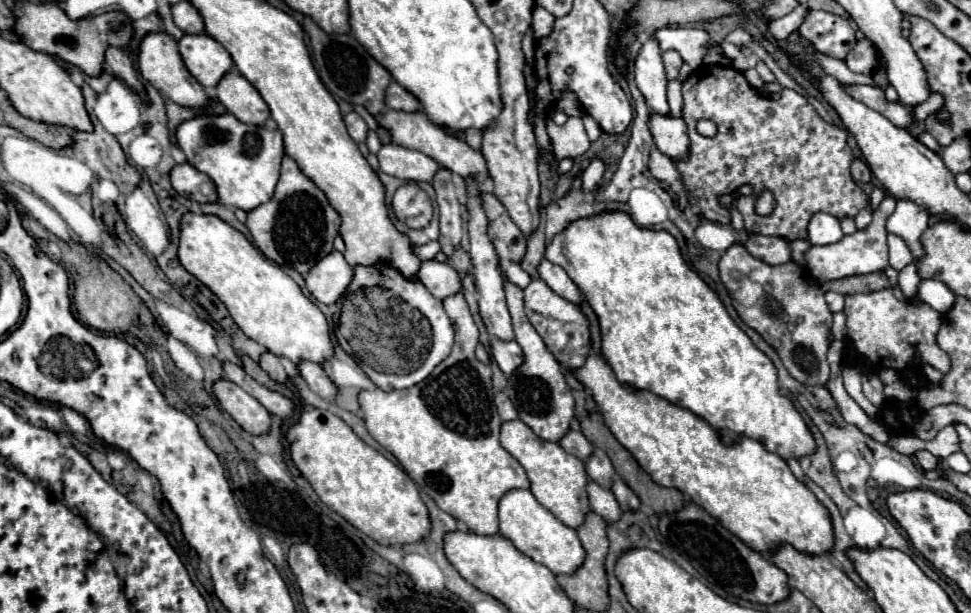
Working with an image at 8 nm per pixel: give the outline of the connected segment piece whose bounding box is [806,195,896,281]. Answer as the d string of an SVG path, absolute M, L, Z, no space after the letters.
M886 195L880 203L878 211L874 211L872 223L864 231L856 231L854 235L846 235L842 241L826 247L810 247L806 253L806 261L810 263L808 271L816 281L832 281L850 275L866 275L874 271L884 271L888 267L888 245L886 245L886 219L892 215L896 207L894 197Z

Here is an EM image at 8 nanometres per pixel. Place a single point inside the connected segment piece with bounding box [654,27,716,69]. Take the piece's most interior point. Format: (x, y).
(692, 44)

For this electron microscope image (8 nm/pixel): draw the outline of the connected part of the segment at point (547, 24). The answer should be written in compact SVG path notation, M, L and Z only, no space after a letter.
M536 7L534 17L532 17L532 37L534 37L534 41L548 37L552 27L554 27L554 17L544 7Z

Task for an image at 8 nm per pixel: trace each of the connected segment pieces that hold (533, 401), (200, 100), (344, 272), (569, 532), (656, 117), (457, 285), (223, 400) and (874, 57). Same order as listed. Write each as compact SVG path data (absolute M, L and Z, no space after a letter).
M504 275L504 291L506 291L506 303L508 303L508 309L510 309L510 315L512 315L512 323L514 323L516 343L524 351L522 367L518 367L518 371L514 371L514 375L508 377L506 395L510 397L514 407L518 409L520 419L540 439L558 443L572 427L572 419L574 419L572 391L570 391L568 383L564 381L564 373L560 373L560 363L554 359L554 355L550 355L550 351L542 343L542 337L534 331L534 327L526 319L522 289L518 285L514 285L514 283L510 283L506 275Z
M164 31L160 33L150 33L144 37L142 45L140 45L140 53L138 53L138 63L140 63L140 73L142 77L156 87L166 99L182 105L182 107L208 107L210 105L210 97L206 95L204 87L190 75L190 71L186 69L180 51L178 51L178 43Z
M332 251L326 259L318 261L306 275L306 285L310 293L324 305L336 303L354 277L352 265L346 263L340 251Z
M514 489L500 499L500 535L510 539L512 545L532 561L548 567L554 575L572 575L584 563L584 547L578 533L560 523L546 507L542 507L530 491Z
M652 113L648 119L648 127L652 131L656 147L662 153L666 153L670 159L682 159L690 139L688 127L680 117L672 117L670 113L668 115Z
M434 259L424 261L418 273L418 279L440 301L450 295L462 293L462 279L450 263L440 263Z
M220 379L218 383L214 383L214 395L246 433L266 435L270 431L270 413L238 385L230 383L228 379Z
M860 39L854 49L848 53L846 57L846 65L850 67L850 71L854 73L864 73L864 75L872 75L878 67L878 49L874 47L874 43L870 43L868 39Z

